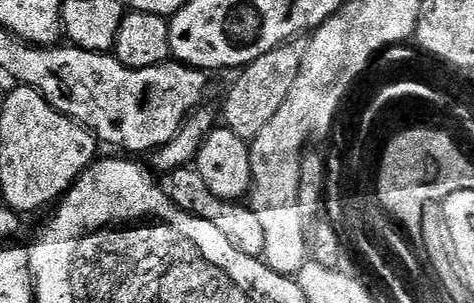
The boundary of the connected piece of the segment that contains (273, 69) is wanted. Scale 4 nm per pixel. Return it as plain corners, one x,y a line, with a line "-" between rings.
300,43
283,44
241,70
241,75
231,87
224,103
225,126
241,139
251,141
274,113
286,101
290,88
296,81
301,67
305,46

